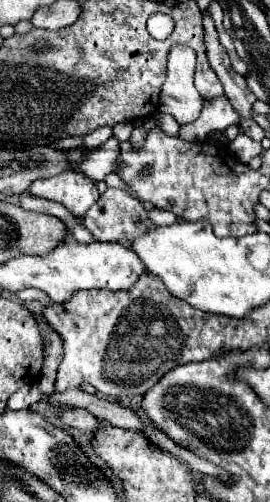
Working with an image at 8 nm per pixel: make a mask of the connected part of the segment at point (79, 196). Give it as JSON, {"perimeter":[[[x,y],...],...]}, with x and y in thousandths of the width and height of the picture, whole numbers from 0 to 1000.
{"perimeter":[[[285,341],[204,349],[196,357],[152,357],[100,380],[115,392],[152,392],[226,404],[278,436],[307,436],[330,412],[367,396],[359,369]]]}

